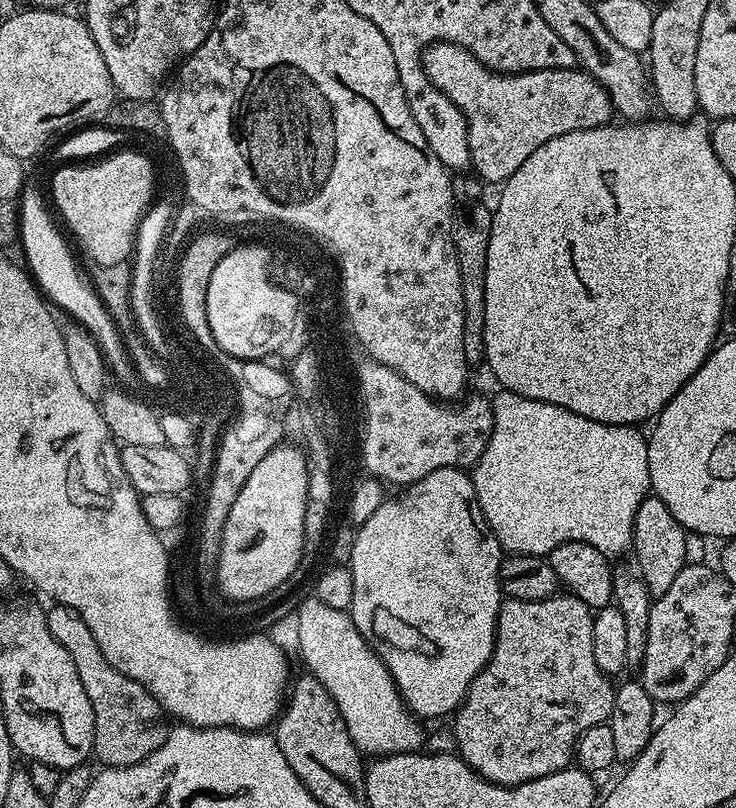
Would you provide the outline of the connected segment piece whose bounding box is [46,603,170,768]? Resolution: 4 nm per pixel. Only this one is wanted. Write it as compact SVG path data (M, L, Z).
M53 603L51 607L46 612L50 634L66 646L66 654L70 654L74 670L78 670L78 678L82 678L86 698L90 698L90 706L94 710L92 746L95 759L100 759L104 768L125 768L142 762L154 754L154 750L158 750L168 737L170 724L167 724L169 721L164 709L141 684L134 682L134 678L126 678L126 674L114 670L114 666L106 662L106 654L98 650L98 642L94 642L90 626L82 622L73 608L58 603Z

